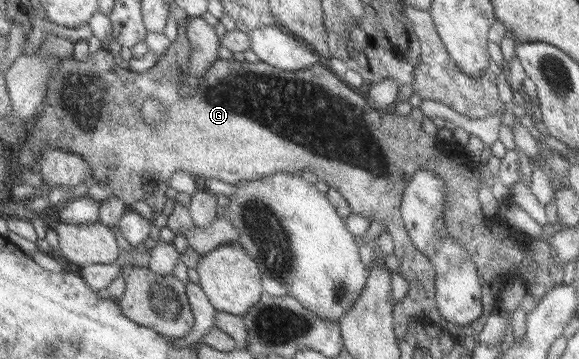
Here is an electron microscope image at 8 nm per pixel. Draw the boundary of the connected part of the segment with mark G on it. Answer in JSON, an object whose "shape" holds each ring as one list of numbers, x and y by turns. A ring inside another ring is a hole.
{"shape":[[191,16,183,18,178,24,177,40,172,42,168,52,158,57,156,64,142,73,130,71,126,65,122,68,106,47,88,54,84,62,74,58,62,58,49,80,45,98,47,112,43,114,43,120,39,117,37,122,31,123,27,141,18,151,19,167,38,169,39,159,45,149,63,149,78,154,93,167,93,182,111,188,112,195,123,200,128,211,133,211,133,203,143,201,159,214,164,213,168,202,167,190,175,172,188,172,196,177,213,178,238,185,273,174,300,174,303,170,310,170,315,174,316,180,323,180,328,188,335,190,345,200,353,216,379,222,385,226,384,232,393,242,392,256,399,263,397,274,408,286,407,294,393,303,392,330,397,341,408,331,409,318,425,324,445,324,445,320,439,316,435,308,434,271,430,263,415,251,408,240,399,213,405,185,417,170,431,171,437,179,443,181,446,188,445,229,450,238,458,242,469,254,471,266,477,268,480,279,481,314,469,325,461,328,461,337,476,336,481,331,486,318,497,309,501,287,514,280,523,282,521,274,525,254,534,263,536,286,550,288,562,285,562,268,552,260,555,252,545,238,526,238,510,229,499,216,485,218,477,199,477,174,473,174,475,162,465,156,464,147,455,144,453,139,441,141,434,135,423,132,423,114,418,107,412,107,410,112,403,116,393,114,391,110,377,111,369,107,367,100,349,89,342,79,329,72,324,64,289,72,279,70,261,60,249,63,235,59,217,59,213,67,209,67,207,75,201,77,199,91,191,97,183,97,181,84,185,74,189,74,191,64,191,42,187,36,189,19],[151,98,159,99,159,103,163,105,163,120,157,126,149,126,143,118,143,103],[145,184,153,186,152,193,147,193]]}

